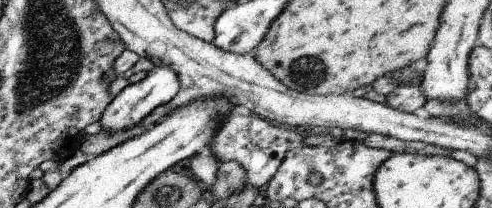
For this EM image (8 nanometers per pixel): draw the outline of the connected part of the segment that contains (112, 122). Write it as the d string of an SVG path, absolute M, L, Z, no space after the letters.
M154 66L148 71L144 79L139 82L128 84L118 94L116 94L110 103L102 110L97 119L100 123L102 132L123 132L138 125L146 115L158 107L164 105L169 99L172 99L178 91L179 83L176 74L171 69L164 66Z

